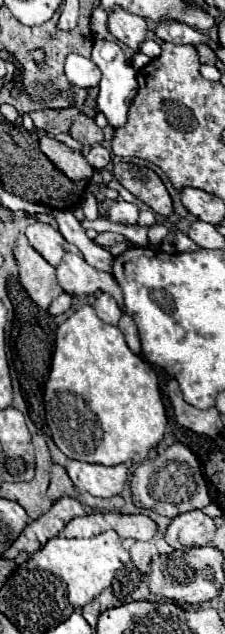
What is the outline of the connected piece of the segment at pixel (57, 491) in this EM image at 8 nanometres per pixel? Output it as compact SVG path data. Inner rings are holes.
M61 465L51 467L51 485L47 495L51 501L57 501L61 497L77 497L77 489L73 487L67 471Z

